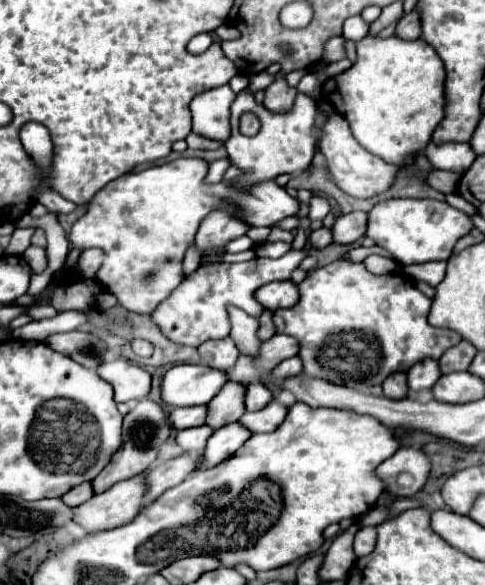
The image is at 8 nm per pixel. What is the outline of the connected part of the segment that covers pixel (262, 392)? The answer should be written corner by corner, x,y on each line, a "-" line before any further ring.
253,383
247,387
247,399
245,399
245,411
259,411
271,401
271,391
263,383

